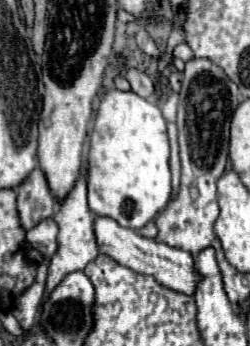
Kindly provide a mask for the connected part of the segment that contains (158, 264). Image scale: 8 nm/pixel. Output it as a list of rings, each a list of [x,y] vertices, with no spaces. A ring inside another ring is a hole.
[[[95,217],[95,237],[97,237],[99,251],[109,255],[111,259],[115,259],[119,265],[135,269],[137,273],[153,275],[161,285],[165,285],[173,291],[179,291],[185,295],[195,295],[195,289],[197,289],[201,277],[199,277],[199,271],[195,269],[195,259],[191,253],[169,247],[165,243],[157,243],[153,239],[145,239],[145,237],[137,235],[137,231],[121,227],[111,217]]]

